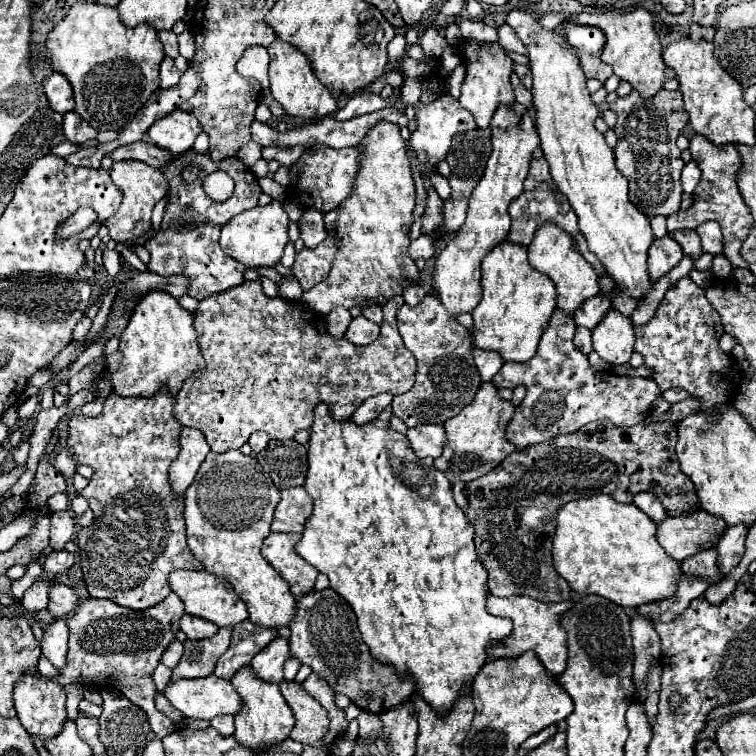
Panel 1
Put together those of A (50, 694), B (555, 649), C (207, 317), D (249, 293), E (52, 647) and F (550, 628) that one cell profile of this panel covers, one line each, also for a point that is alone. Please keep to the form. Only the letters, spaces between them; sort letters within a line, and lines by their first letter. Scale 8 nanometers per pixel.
A
B F
C D
E

